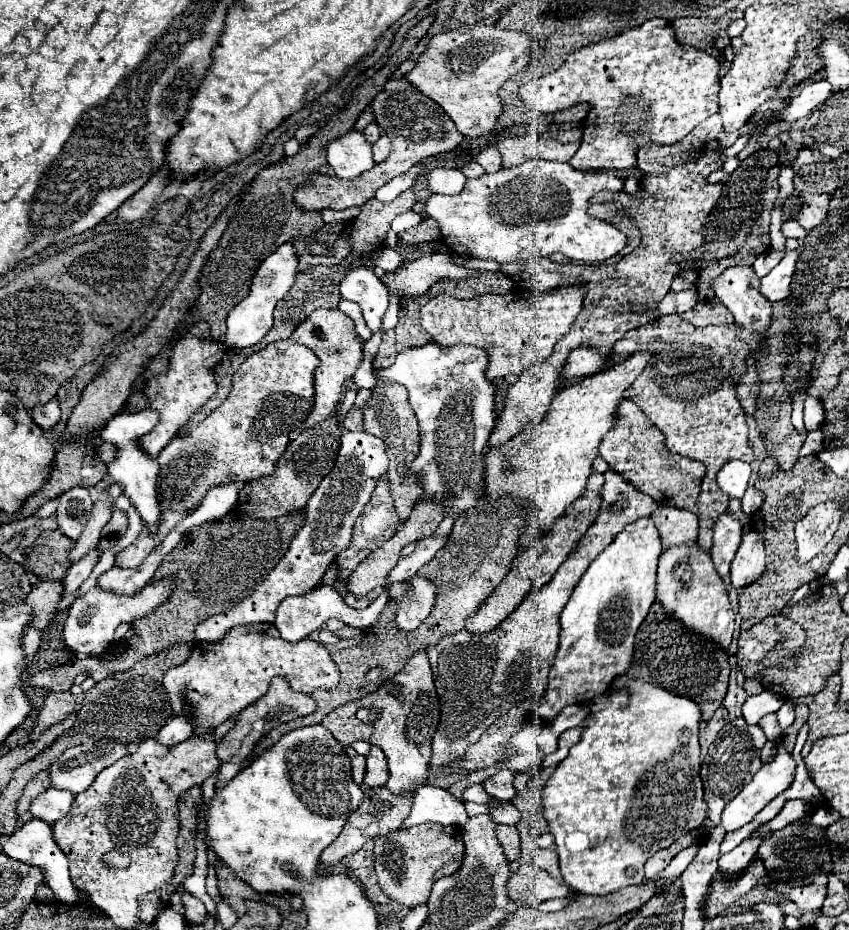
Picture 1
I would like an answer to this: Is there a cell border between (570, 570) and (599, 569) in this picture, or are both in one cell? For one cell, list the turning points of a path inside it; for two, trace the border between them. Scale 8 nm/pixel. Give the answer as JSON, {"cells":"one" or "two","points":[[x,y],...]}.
{"cells":"two","points":[[557,649],[561,611],[569,602],[577,583],[579,583],[585,571],[587,571],[589,565],[595,561],[627,525],[643,517],[650,517]]}

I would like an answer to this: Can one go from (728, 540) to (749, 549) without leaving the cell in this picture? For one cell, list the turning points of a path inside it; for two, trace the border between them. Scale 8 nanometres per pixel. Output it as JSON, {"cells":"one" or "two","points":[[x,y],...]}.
{"cells":"two","points":[[730,575],[730,566],[732,560],[734,559],[735,553],[737,552],[737,549],[739,548],[739,545],[742,541],[743,528]]}

